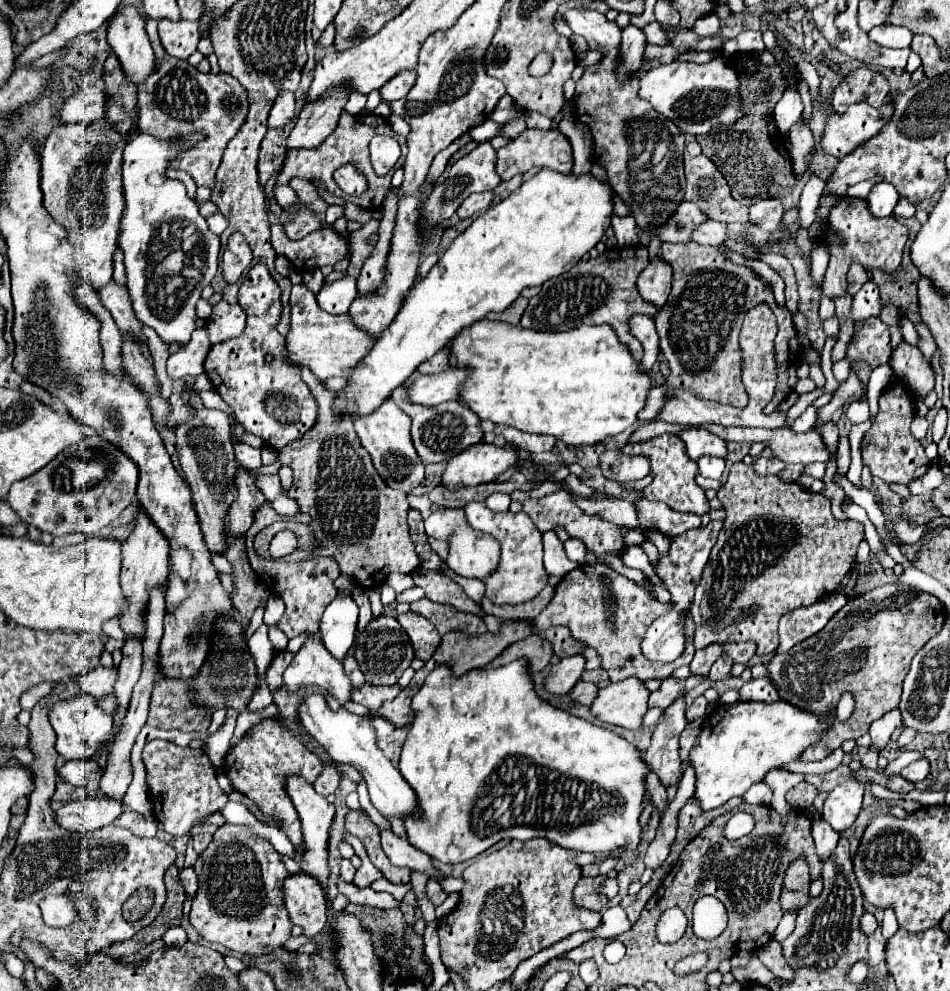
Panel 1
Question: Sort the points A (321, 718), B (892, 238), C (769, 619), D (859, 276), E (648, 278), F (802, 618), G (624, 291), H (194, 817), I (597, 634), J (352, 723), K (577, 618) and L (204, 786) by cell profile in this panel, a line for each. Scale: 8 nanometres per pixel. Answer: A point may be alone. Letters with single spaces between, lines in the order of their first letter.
A J
B
C
D
E
F
G
H L
I K

